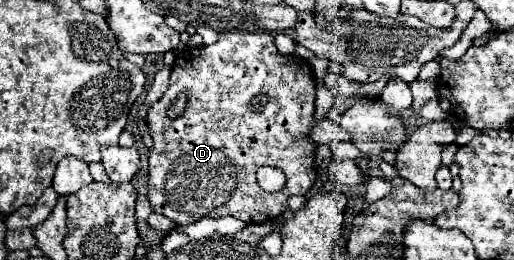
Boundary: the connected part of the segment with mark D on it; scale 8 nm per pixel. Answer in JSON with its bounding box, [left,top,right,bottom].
[148,31,316,225]

